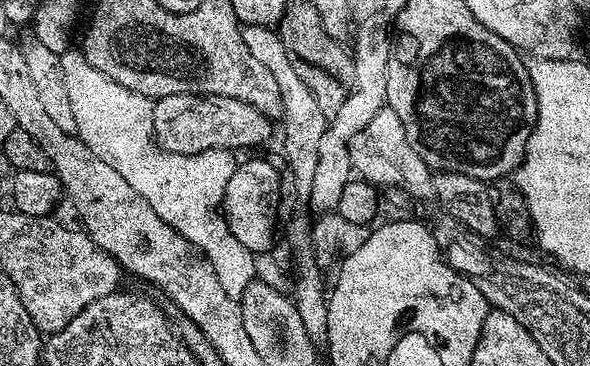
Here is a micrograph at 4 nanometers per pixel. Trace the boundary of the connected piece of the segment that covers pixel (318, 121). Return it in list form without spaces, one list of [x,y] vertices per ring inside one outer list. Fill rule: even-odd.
[[[242,25],[242,38],[248,51],[252,51],[253,57],[260,63],[264,63],[268,71],[272,71],[272,79],[276,79],[276,83],[280,86],[282,149],[286,152],[284,165],[296,179],[299,202],[309,202],[312,179],[316,176],[316,163],[319,162],[320,139],[324,135],[328,118],[324,115],[324,111],[320,111],[320,103],[316,103],[316,95],[312,95],[304,79],[296,75],[296,67],[292,67],[292,62],[288,59],[288,51],[284,51],[282,36],[279,35],[277,28],[269,25]]]

